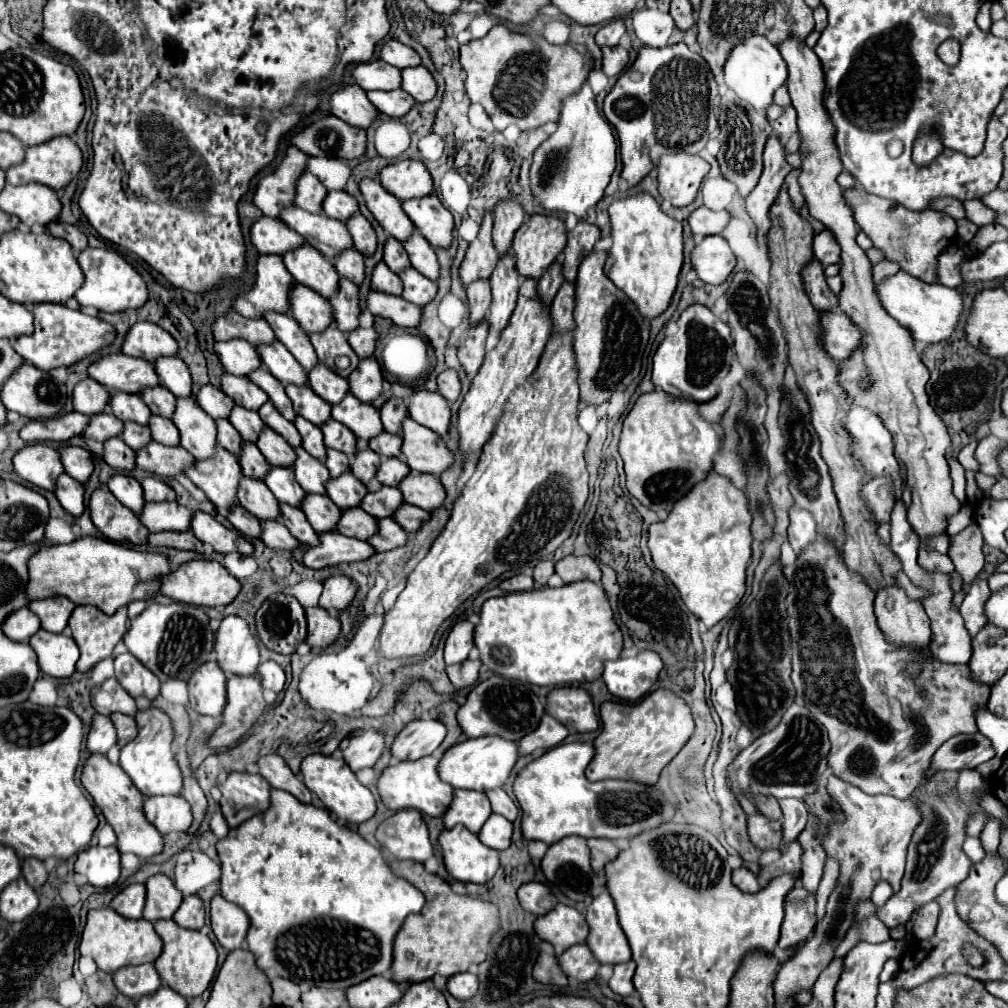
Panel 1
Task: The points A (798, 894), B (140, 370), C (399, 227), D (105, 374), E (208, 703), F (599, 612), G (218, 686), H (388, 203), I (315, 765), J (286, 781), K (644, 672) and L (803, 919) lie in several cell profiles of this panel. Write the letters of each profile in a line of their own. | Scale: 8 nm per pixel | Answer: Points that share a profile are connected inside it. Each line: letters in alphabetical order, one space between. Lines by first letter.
A L
B D
C H
E G
F
I
J
K

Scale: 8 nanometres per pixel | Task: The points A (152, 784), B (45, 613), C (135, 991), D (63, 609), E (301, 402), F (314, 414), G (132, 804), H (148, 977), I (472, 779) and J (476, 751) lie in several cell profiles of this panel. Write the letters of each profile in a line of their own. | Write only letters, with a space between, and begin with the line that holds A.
A
B D
C H
E F
G
I J

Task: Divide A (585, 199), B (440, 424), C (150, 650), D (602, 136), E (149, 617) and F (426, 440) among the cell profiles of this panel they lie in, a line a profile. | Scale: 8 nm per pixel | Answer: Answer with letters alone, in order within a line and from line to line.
A D
B
C E
F

